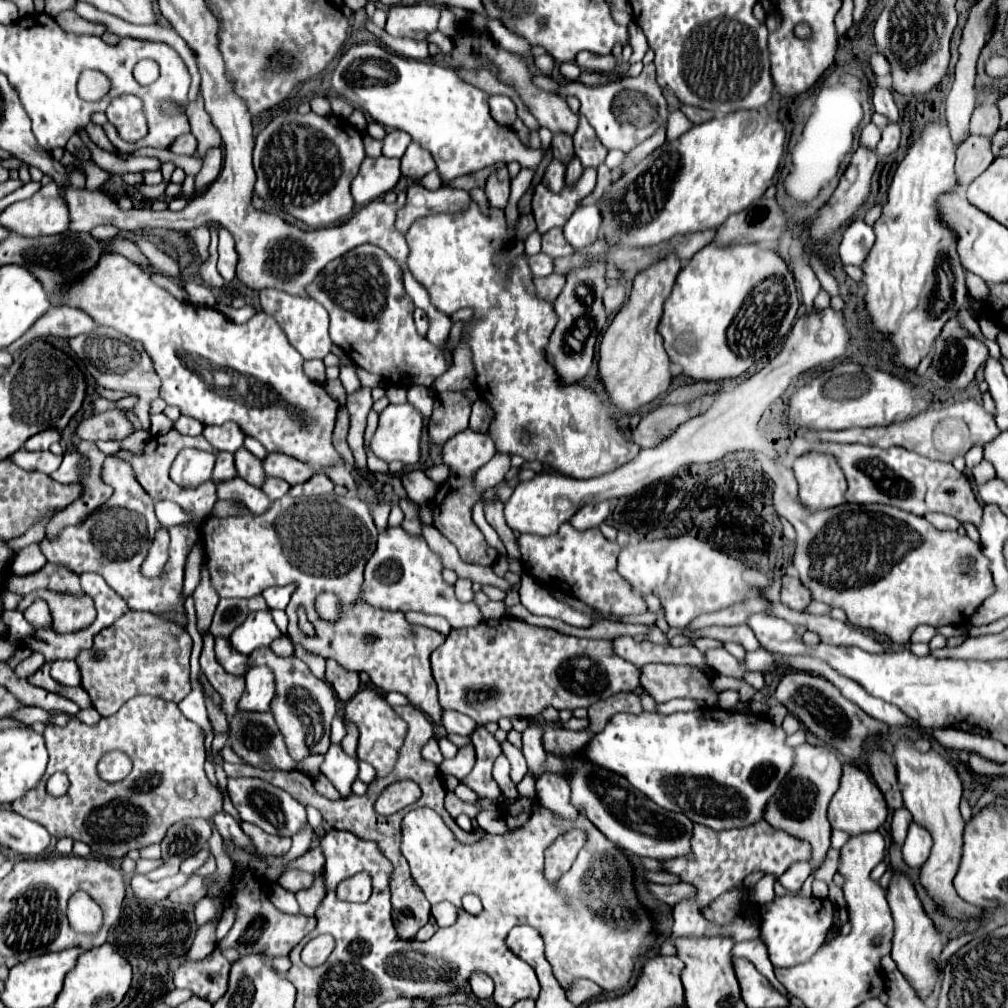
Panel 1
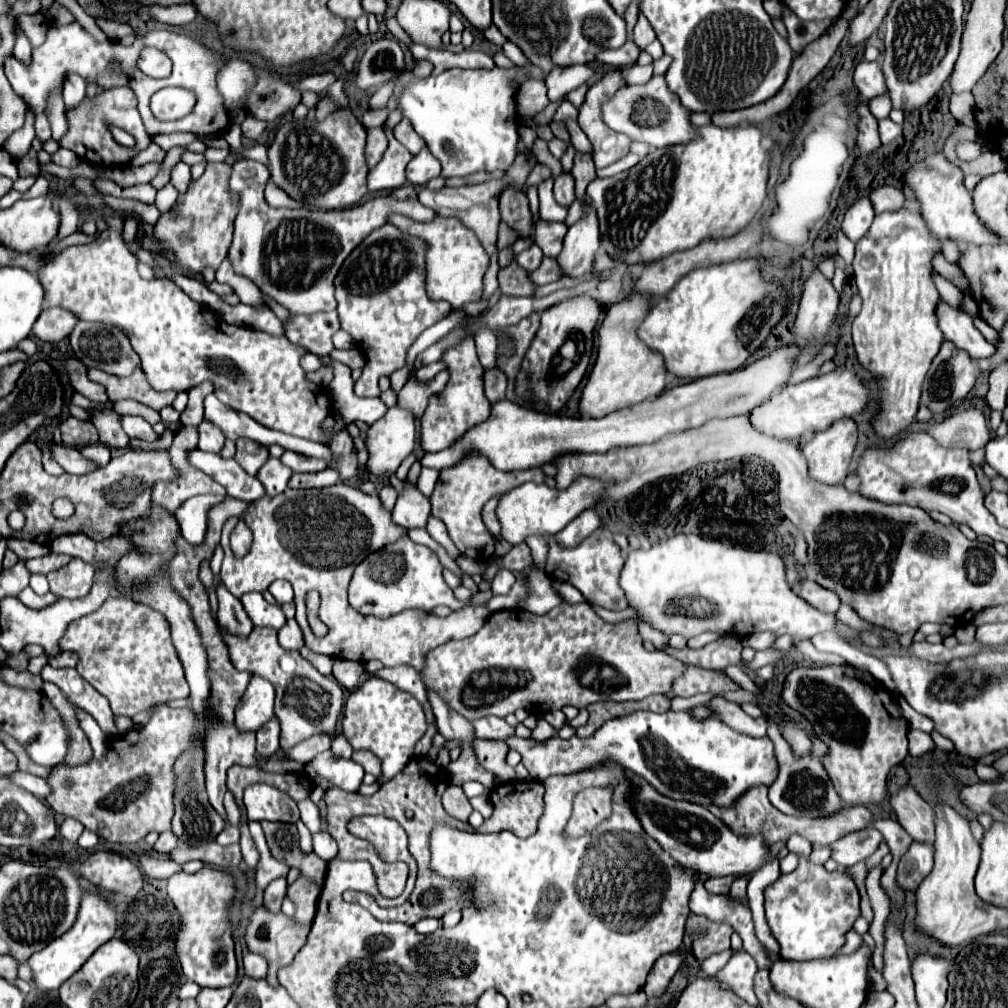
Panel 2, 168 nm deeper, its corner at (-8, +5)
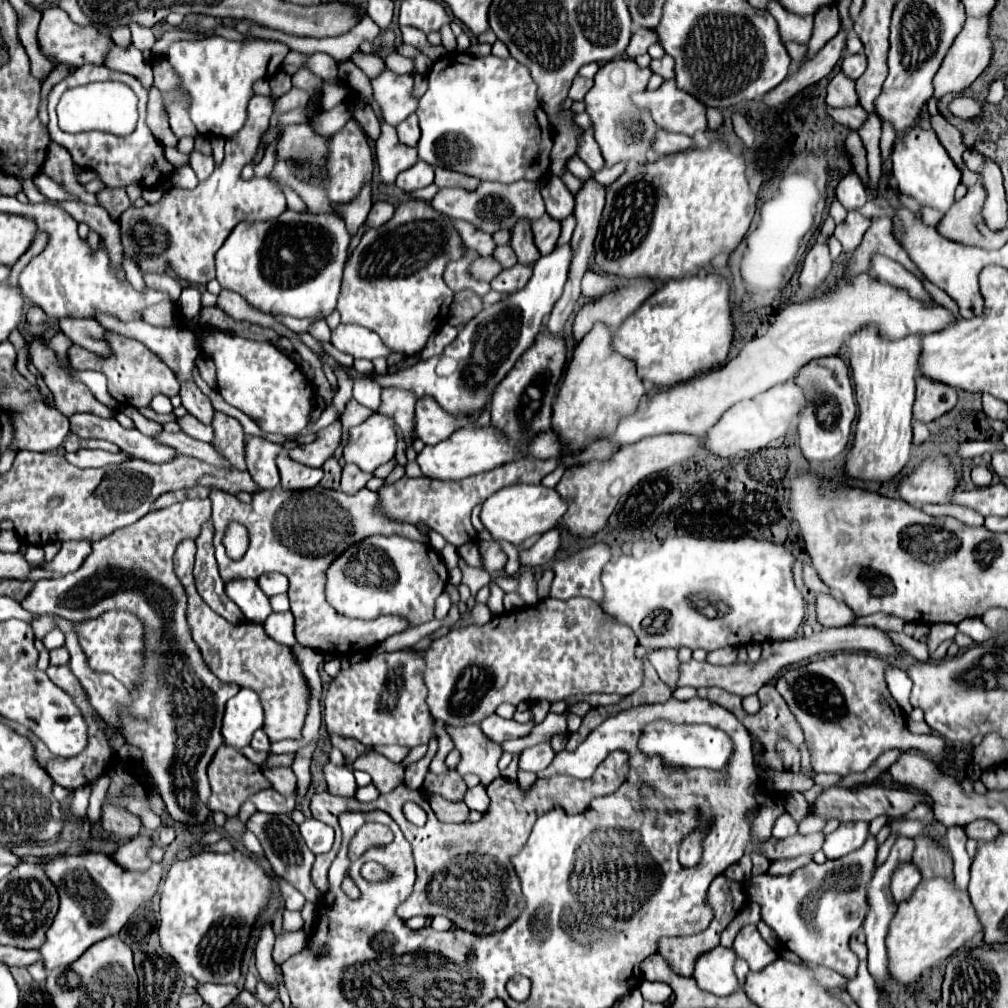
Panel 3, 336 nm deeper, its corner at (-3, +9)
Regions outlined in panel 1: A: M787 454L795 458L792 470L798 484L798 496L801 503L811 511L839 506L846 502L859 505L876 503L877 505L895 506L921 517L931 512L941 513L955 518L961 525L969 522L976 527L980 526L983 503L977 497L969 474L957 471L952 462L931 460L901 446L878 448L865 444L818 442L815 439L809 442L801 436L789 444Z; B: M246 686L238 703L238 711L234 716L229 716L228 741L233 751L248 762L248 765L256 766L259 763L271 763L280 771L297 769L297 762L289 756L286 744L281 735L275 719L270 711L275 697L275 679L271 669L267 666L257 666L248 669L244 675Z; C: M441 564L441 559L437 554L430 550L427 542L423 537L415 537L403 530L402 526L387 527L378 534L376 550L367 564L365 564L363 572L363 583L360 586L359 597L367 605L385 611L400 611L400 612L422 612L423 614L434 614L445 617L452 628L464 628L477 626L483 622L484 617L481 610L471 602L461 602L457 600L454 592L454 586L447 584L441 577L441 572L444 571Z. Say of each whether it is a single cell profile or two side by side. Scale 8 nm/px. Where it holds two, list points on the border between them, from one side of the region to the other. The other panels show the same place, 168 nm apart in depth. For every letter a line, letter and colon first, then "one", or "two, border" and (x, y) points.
A: two, border (795, 458), (810, 450), (830, 453), (844, 475), (846, 501)
B: two, border (238, 711), (254, 712), (269, 711)
C: one

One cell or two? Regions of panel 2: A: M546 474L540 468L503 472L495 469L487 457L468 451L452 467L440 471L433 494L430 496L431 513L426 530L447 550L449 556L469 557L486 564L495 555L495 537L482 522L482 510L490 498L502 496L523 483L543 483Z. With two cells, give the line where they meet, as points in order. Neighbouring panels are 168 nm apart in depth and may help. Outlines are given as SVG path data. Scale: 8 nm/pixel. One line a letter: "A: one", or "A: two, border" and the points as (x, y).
A: two, border (430, 515), (436, 516), (444, 525), (450, 540), (460, 553)

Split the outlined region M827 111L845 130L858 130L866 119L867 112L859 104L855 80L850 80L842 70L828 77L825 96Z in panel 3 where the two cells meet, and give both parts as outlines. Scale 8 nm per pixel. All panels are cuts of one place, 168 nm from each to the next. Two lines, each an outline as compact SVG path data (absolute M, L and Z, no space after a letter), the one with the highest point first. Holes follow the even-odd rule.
M842 70L828 77L825 102L829 108L849 108L858 105L855 80L850 80Z
M860 104L849 108L827 108L828 114L845 130L858 130L866 119L867 112Z

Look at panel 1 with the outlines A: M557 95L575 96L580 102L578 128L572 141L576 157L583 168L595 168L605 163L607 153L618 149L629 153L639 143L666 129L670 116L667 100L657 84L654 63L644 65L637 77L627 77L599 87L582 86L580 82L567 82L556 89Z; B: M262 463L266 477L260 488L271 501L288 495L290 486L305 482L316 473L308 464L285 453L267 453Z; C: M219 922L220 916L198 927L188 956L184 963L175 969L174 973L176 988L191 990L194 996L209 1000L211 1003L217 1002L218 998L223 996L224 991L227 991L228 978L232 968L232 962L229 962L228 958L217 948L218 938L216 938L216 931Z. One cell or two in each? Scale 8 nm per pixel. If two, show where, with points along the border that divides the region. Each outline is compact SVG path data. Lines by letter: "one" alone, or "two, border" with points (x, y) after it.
A: two, border (578, 115), (581, 114), (584, 117), (594, 130), (596, 137), (609, 150)
B: two, border (266, 477), (269, 475), (279, 477), (290, 485)
C: two, border (217, 948), (202, 958), (185, 960)

